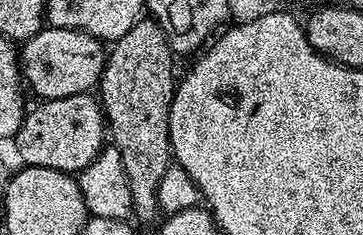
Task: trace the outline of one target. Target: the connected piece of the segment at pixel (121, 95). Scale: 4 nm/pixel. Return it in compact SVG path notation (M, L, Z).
M150 16L141 17L126 32L126 36L111 43L104 59L104 71L98 83L98 101L104 111L106 130L111 145L118 148L122 156L122 168L126 168L126 180L130 184L130 196L135 217L152 218L158 214L156 197L158 184L173 161L172 145L168 139L168 117L172 107L172 95L176 93L177 83L172 82L172 46L168 43L166 32Z

